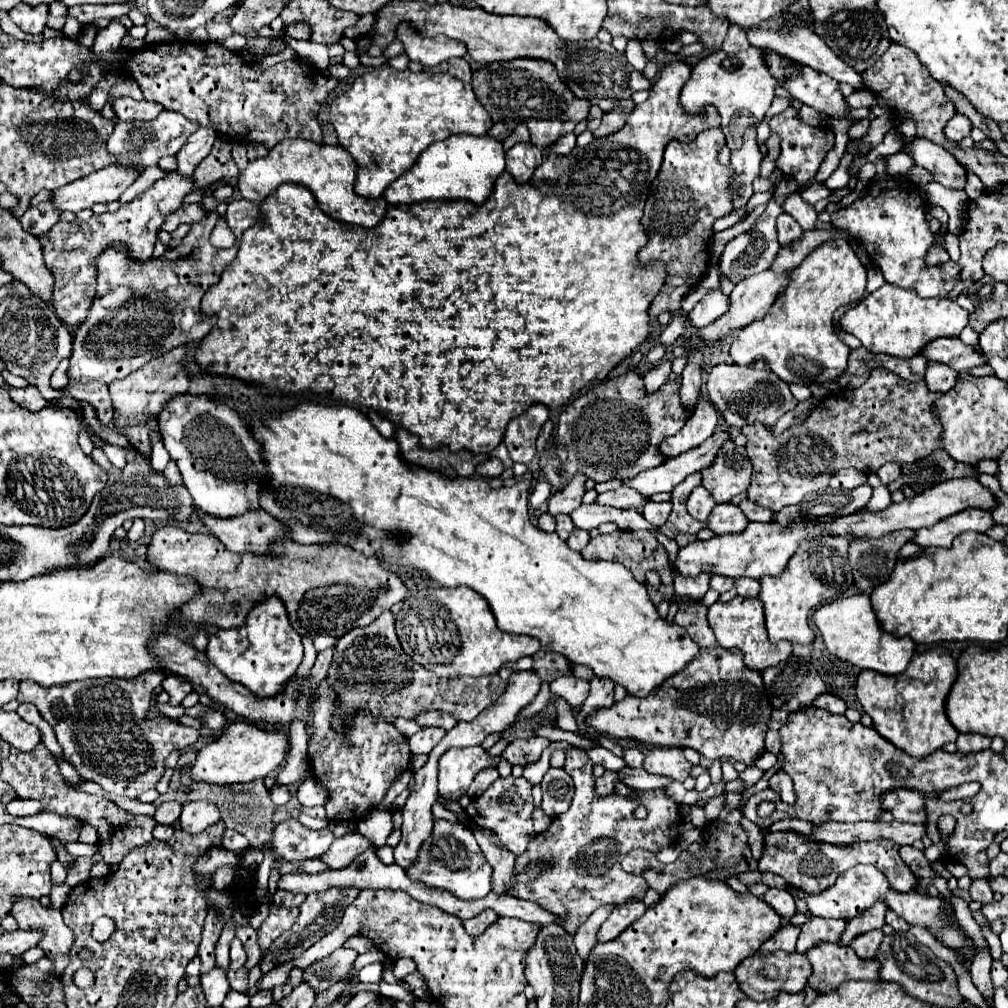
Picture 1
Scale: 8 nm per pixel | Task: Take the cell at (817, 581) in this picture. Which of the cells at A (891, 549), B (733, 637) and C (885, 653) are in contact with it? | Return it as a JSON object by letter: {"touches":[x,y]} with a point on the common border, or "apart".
{"A":{"touches":[849,563]},"B":{"touches":[766,626]},"C":{"touches":[826,602]}}

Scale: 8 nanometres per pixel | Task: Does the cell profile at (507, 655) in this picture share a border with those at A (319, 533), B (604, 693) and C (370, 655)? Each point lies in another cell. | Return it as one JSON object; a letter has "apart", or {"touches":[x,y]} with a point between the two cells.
{"A":{"touches":[493,613]},"B":"apart","C":{"touches":[429,669]}}

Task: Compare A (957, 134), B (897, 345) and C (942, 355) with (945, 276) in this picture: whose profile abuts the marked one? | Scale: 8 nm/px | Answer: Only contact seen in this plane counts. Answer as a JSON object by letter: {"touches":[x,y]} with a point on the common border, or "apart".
{"A":"apart","B":{"touches":[915,290]},"C":"apart"}

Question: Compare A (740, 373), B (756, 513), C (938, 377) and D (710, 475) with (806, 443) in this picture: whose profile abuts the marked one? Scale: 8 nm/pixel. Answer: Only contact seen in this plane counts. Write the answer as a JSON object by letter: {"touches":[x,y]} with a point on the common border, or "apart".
{"A":{"touches":[755,421]},"B":{"touches":[760,505]},"C":{"touches":[929,389]},"D":{"touches":[751,467]}}

